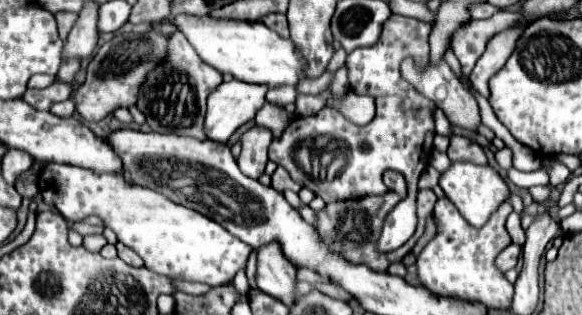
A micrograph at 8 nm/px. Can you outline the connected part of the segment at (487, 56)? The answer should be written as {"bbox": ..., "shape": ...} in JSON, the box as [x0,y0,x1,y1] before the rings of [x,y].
{"bbox":[471,28,523,98],"shape":[[[507,28],[507,30],[497,32],[495,36],[491,36],[491,40],[487,40],[487,48],[485,48],[483,56],[477,60],[477,64],[475,64],[473,72],[471,72],[473,88],[479,94],[483,94],[485,98],[489,98],[489,88],[487,88],[489,78],[499,68],[503,68],[503,64],[511,56],[521,32],[523,32],[523,28]]]}

